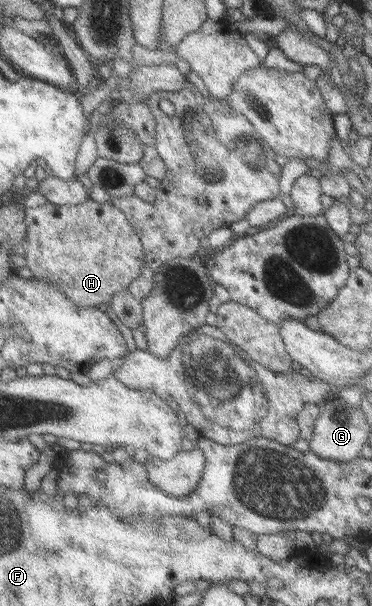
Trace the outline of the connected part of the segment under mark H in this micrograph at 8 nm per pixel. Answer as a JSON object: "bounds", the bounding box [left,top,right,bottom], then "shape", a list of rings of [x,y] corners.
{"bounds":[21,198,147,307],"shape":[[[91,198],[73,206],[57,206],[46,202],[38,207],[26,208],[26,222],[28,235],[21,244],[25,250],[26,268],[33,278],[61,286],[67,298],[79,307],[110,304],[117,293],[129,290],[131,282],[141,275],[143,267],[147,265],[147,254],[138,232],[123,210],[112,203],[99,204]]]}

